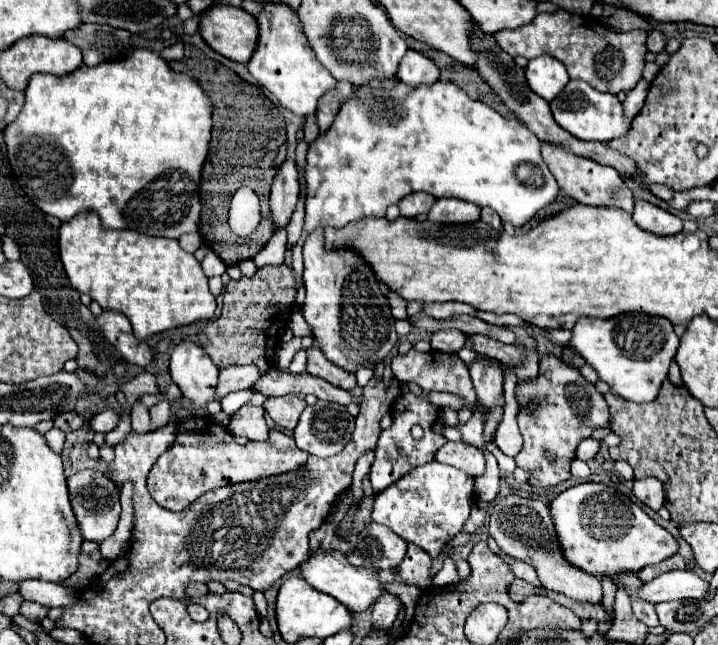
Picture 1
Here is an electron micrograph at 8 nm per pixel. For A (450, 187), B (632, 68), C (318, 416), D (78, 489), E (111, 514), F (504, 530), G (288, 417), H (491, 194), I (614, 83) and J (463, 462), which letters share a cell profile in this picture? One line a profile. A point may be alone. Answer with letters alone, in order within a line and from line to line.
A H
B I
C
D E
F
G
J

